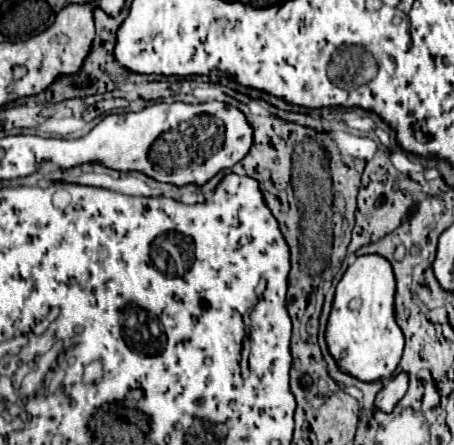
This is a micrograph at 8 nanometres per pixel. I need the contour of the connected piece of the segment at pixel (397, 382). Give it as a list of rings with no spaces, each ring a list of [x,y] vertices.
[[[399,373],[383,383],[383,389],[375,397],[375,409],[383,413],[391,413],[393,407],[401,401],[407,391],[407,373]]]

